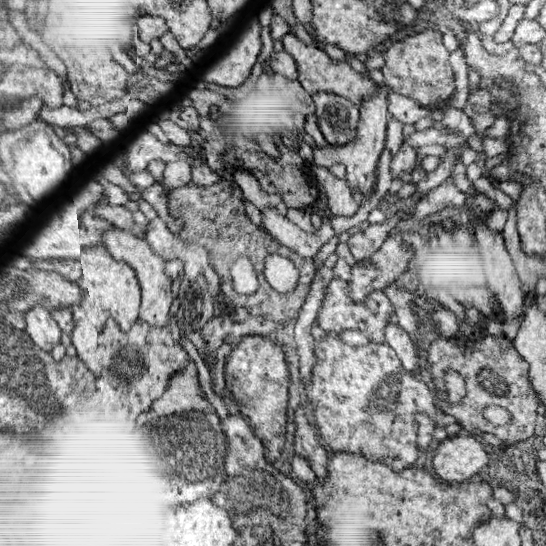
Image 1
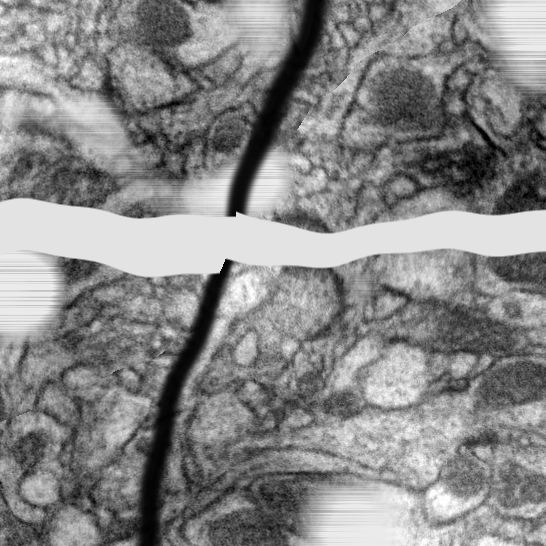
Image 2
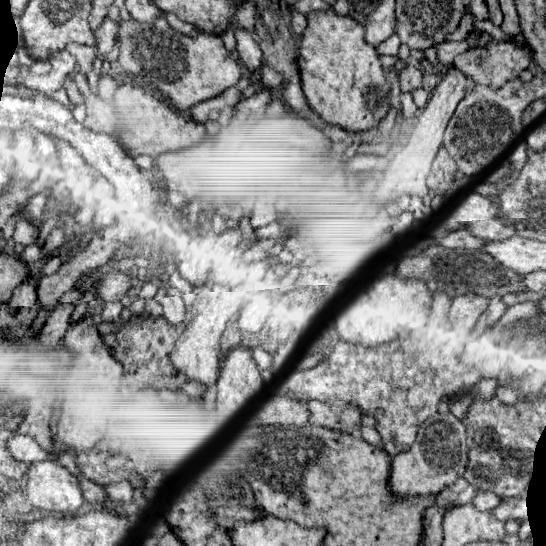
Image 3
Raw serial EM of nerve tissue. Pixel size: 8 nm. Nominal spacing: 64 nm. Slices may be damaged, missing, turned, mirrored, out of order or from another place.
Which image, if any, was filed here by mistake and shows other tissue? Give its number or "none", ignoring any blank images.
none

